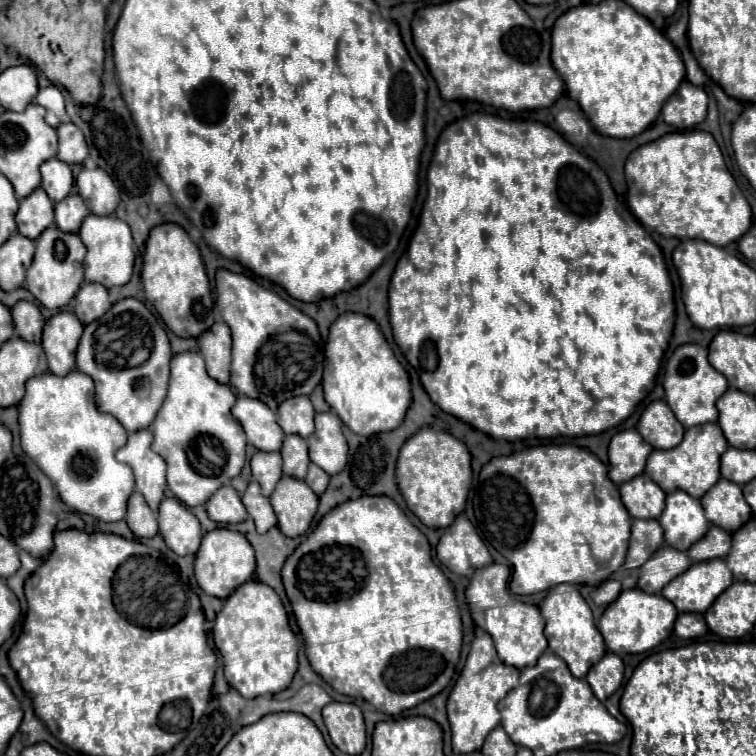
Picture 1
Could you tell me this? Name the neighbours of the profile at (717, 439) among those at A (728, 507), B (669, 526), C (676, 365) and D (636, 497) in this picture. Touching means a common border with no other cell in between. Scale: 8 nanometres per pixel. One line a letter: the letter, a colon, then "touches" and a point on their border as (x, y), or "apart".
A: touches (709, 489)
B: touches (685, 492)
C: touches (700, 424)
D: touches (655, 483)

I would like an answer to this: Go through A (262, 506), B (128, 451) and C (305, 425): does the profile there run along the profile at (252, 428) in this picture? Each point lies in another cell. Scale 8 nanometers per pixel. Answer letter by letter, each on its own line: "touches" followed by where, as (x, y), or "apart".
A: apart
B: apart
C: touches (279, 424)

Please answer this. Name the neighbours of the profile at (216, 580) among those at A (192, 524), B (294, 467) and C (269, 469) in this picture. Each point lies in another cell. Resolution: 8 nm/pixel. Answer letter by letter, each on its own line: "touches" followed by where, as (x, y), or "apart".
A: touches (199, 545)
B: apart
C: apart

